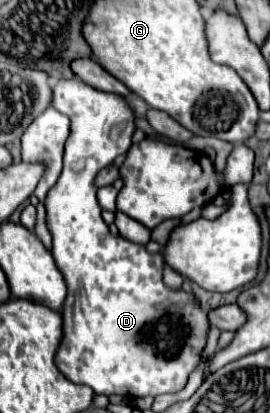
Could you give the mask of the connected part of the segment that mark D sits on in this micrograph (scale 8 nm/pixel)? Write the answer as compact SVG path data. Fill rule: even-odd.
M59 79L53 87L53 107L71 119L71 135L65 143L65 161L59 181L49 189L45 199L47 229L53 237L53 259L61 271L67 297L61 309L63 337L55 353L59 371L81 385L89 385L95 393L123 395L123 397L157 397L161 393L175 393L185 387L189 373L197 367L199 355L205 347L209 323L207 313L201 311L199 301L185 291L173 291L163 283L163 257L161 253L147 253L143 245L131 243L121 235L111 235L101 219L97 203L97 187L93 185L99 169L111 165L115 157L127 153L135 133L135 115L125 97L105 93L89 87L79 79ZM115 125L125 125L117 139L111 139Z

